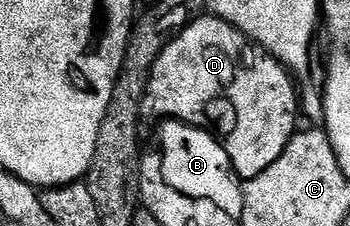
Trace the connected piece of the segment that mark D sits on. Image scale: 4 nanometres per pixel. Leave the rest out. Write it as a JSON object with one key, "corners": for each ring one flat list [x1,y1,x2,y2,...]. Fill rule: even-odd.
{"corners":[[216,16,205,17,194,18,176,38,170,40,167,48,163,48,159,60,155,60,155,68,143,96,141,117,152,124,158,120,177,119,215,132,218,141,229,153,238,177,248,180,259,176,259,172,267,172,267,168,271,168,271,164,283,156,283,148,287,148,297,133,297,84,282,62,271,57,263,47,250,42,248,36,239,32,239,28]]}

